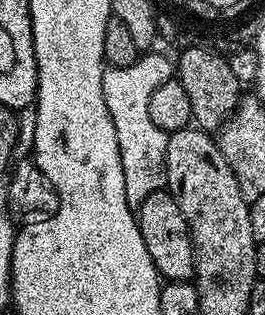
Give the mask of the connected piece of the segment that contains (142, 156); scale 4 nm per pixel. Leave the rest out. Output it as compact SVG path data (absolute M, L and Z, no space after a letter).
M145 52L138 57L135 64L127 68L109 66L103 76L103 100L107 100L107 112L111 112L111 120L115 124L115 136L119 136L119 156L123 160L123 184L127 188L127 200L130 206L137 208L151 192L162 189L166 185L165 157L167 156L167 144L169 135L159 124L151 120L151 92L159 88L159 84L167 84L167 80L174 77L175 62L165 54L158 52Z

